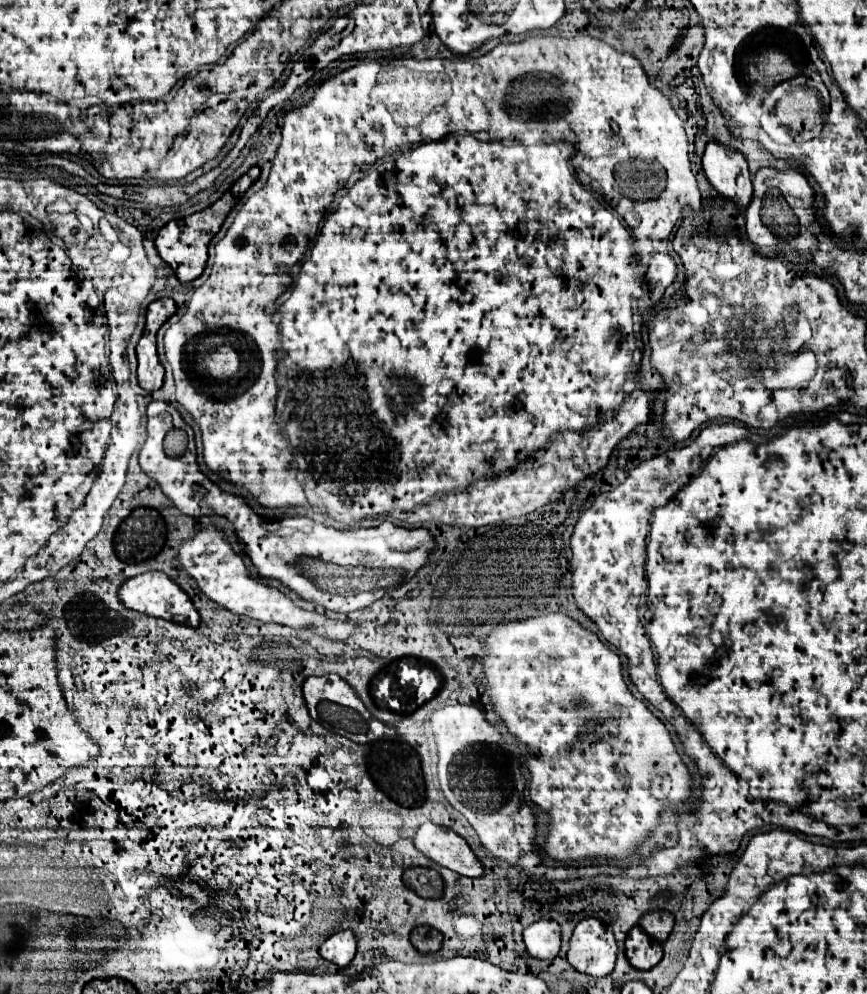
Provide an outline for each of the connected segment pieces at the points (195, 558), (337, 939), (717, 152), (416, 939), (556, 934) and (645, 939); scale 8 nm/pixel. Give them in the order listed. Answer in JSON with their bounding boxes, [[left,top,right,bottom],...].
[[180,527,354,641],[320,931,356,967],[702,141,752,213],[410,927,442,953],[524,921,560,959],[626,927,662,971]]

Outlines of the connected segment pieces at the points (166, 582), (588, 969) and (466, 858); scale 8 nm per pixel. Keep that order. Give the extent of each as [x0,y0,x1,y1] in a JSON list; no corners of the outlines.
[[118,573,200,627],[568,919,616,977],[414,823,482,877]]

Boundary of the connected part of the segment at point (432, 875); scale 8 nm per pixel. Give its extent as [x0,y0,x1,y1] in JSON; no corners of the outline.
[404,867,442,899]

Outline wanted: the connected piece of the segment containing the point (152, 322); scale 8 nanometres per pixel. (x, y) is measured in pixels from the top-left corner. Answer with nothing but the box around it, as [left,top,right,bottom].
[146,299,176,335]

